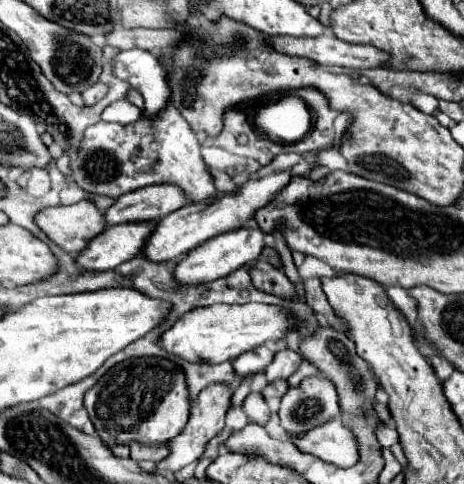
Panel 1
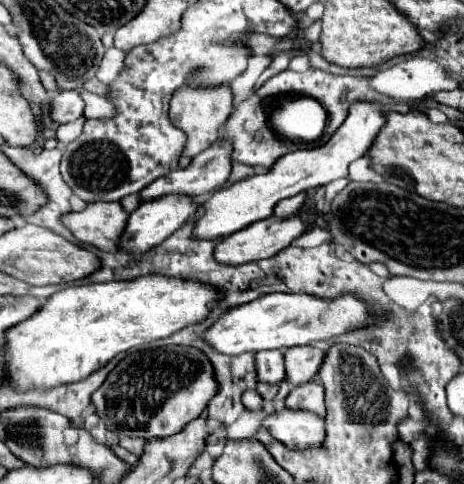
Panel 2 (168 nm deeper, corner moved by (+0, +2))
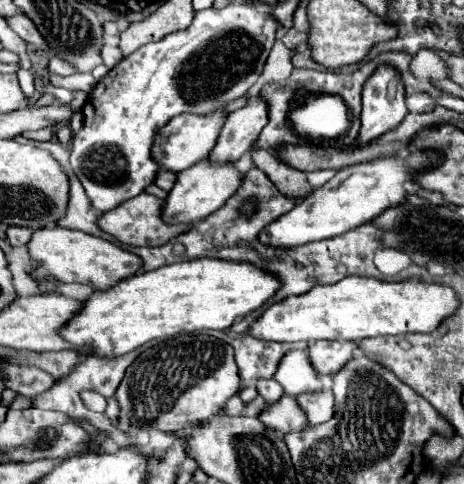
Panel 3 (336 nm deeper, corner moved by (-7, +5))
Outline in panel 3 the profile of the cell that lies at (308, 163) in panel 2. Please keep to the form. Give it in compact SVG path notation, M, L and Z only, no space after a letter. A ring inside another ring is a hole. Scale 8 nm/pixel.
M378 66L362 90L362 114L356 144L376 140L376 136L382 136L388 128L396 128L406 112L404 86L398 72L390 66Z

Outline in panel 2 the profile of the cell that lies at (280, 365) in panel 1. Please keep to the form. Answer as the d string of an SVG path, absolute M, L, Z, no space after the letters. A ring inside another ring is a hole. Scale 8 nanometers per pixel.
M291 347L285 353L287 379L291 385L301 385L311 381L323 363L325 349L319 347Z

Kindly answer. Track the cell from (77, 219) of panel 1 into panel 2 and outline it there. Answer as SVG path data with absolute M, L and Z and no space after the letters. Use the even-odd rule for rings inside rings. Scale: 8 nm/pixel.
M89 203L81 213L63 215L63 223L71 229L71 233L101 251L117 251L117 243L125 231L129 213L121 207L121 203Z

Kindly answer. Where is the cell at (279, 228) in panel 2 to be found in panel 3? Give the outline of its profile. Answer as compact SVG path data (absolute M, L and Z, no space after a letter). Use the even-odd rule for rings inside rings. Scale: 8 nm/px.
M412 150L408 158L378 158L374 162L362 162L350 168L342 168L336 172L332 180L324 186L316 188L310 196L306 196L296 208L276 218L264 232L260 232L260 242L274 248L292 248L302 246L314 240L340 236L360 224L370 222L386 208L402 204L408 192L404 190L404 182L412 180L416 170L426 170L436 166L440 160L438 152L420 152Z

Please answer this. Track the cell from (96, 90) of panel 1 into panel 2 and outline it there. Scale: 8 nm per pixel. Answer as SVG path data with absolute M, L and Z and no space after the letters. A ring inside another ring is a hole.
M63 91L55 95L55 101L51 99L51 107L47 111L47 117L57 125L69 123L81 115L83 115L83 99L79 97L79 91Z

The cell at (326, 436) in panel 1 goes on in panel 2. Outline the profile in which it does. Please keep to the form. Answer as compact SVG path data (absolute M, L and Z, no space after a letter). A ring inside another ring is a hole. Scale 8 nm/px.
M281 409L261 423L277 441L285 443L293 449L305 449L311 445L321 443L325 439L325 423L323 419L317 419L317 415L309 411L293 411L293 409Z

